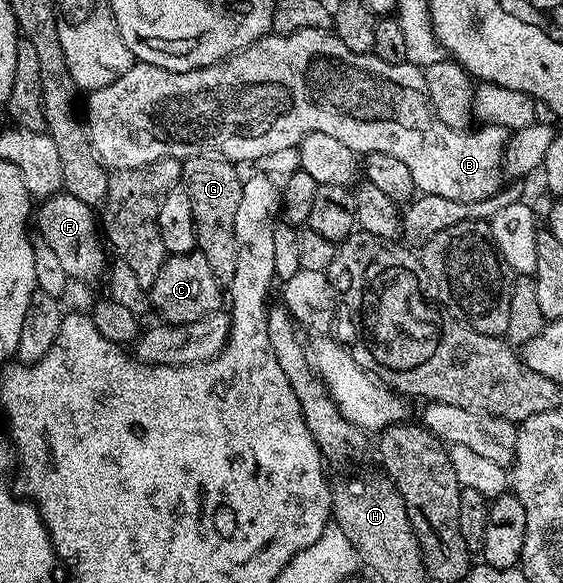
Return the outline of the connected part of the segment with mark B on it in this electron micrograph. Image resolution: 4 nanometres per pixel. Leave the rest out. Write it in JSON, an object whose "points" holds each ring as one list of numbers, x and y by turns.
{"points":[[302,27,289,35,269,33,202,69,171,71,136,61,118,81,91,92,87,99,86,130,92,152,112,171,134,169,159,159,183,161,199,155,214,155,240,165,243,159,279,156,310,133,326,133,351,151,377,151,398,157,410,169,417,192,473,205,501,190,502,160,510,134,509,128,493,123,466,131,450,129,428,100,421,68,407,61,391,63,371,53,354,53,331,30,322,27]]}

